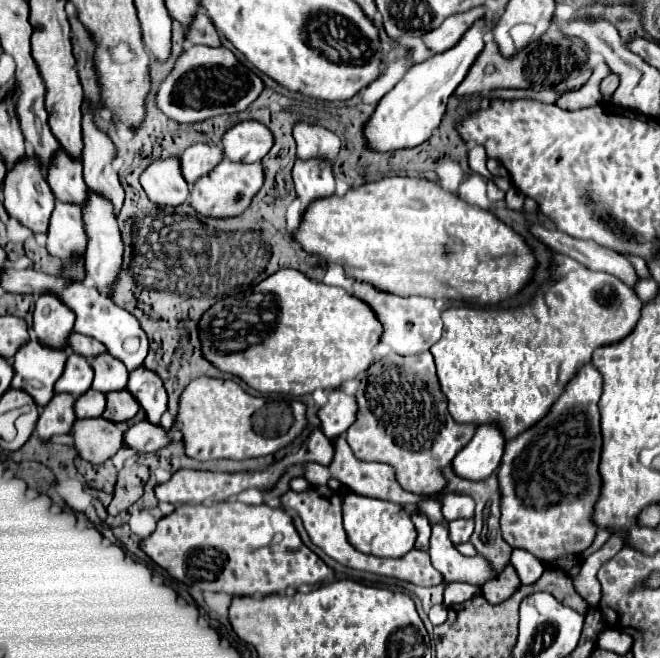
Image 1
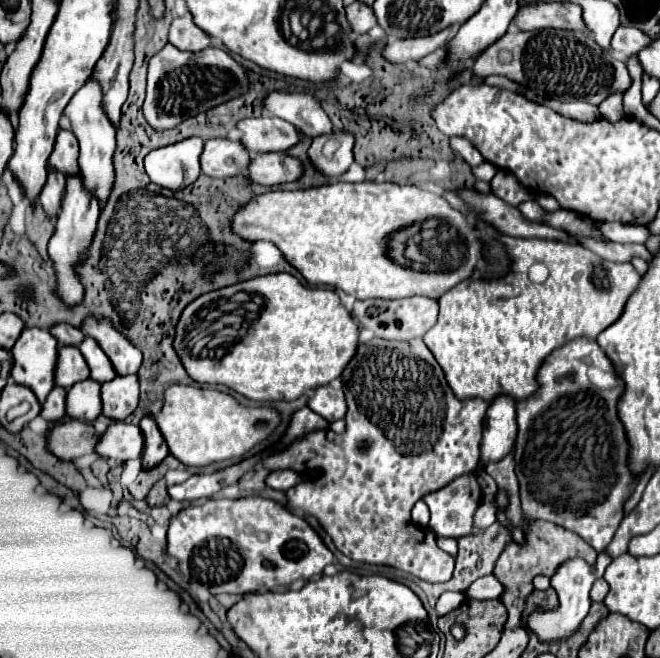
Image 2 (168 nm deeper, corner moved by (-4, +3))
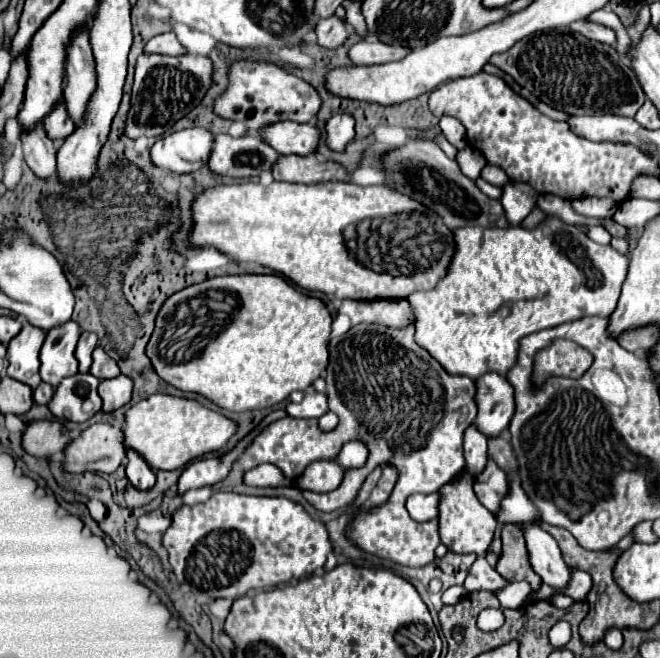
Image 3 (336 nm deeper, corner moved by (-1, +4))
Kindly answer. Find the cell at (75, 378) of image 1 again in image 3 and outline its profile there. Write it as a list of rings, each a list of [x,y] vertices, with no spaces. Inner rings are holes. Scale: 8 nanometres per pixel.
[[[69,321],[47,333],[41,349],[41,379],[57,387],[65,377],[77,373],[79,361],[75,359],[75,345],[79,339],[79,327]]]

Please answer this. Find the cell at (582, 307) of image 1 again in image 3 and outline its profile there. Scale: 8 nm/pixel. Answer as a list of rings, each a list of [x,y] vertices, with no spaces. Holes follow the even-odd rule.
[[[549,215],[549,219],[535,229],[465,227],[455,229],[453,235],[457,253],[445,281],[433,291],[413,293],[407,299],[417,309],[417,345],[427,349],[449,375],[465,375],[473,381],[491,371],[507,377],[509,369],[517,363],[521,339],[531,333],[581,317],[609,317],[617,305],[629,269],[629,259],[625,255],[617,253],[611,245],[593,243],[575,225],[567,225],[555,215]]]

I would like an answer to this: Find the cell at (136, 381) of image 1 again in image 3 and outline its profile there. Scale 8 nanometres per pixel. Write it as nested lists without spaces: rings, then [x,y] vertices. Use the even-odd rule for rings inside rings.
[[[135,449],[127,451],[127,477],[133,485],[137,485],[137,489],[149,489],[155,485],[155,471],[153,467],[141,457],[141,453],[137,453]]]

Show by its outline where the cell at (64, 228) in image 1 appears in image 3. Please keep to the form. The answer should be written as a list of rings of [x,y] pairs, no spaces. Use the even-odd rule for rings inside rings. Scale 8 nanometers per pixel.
[[[37,125],[37,129],[29,133],[21,133],[21,143],[23,143],[23,153],[29,169],[39,179],[51,179],[57,171],[55,167],[57,149],[53,147],[53,141],[45,137],[43,125]]]

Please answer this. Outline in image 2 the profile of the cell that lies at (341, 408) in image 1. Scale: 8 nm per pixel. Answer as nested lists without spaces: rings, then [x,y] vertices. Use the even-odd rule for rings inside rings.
[[[320,386],[320,388],[316,388],[316,394],[308,400],[308,408],[312,412],[320,414],[322,418],[326,418],[328,422],[340,420],[346,414],[344,392],[342,390],[332,390],[328,386]]]

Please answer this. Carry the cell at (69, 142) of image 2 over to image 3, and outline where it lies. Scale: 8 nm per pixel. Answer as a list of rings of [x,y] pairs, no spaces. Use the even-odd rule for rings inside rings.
[[[59,103],[57,109],[53,109],[53,113],[49,117],[45,117],[43,127],[45,127],[45,133],[49,139],[65,139],[75,131],[73,125],[69,125],[69,117],[65,117],[63,103]]]

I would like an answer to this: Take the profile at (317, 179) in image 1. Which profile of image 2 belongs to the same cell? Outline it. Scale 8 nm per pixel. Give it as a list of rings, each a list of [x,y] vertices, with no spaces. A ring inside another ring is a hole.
[[[340,130],[314,138],[308,156],[322,174],[336,178],[344,174],[354,162],[352,148],[354,148],[354,136],[346,130]]]

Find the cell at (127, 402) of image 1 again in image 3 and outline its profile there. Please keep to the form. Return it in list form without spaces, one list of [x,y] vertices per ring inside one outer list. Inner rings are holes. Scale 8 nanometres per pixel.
[[[127,375],[105,379],[99,383],[99,397],[103,399],[103,411],[115,411],[129,403],[133,393],[133,381]]]

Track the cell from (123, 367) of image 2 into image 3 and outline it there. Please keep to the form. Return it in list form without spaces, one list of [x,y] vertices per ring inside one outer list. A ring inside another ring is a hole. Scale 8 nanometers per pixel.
[[[97,347],[93,351],[93,365],[91,365],[91,375],[95,375],[97,379],[113,379],[117,375],[121,375],[121,369],[117,365],[115,359],[111,359],[103,347]]]

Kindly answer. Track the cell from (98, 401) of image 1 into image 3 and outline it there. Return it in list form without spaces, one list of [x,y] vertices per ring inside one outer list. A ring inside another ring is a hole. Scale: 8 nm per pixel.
[[[93,375],[65,377],[55,389],[53,401],[47,405],[57,419],[83,423],[101,409],[101,397],[97,395],[99,379]]]

